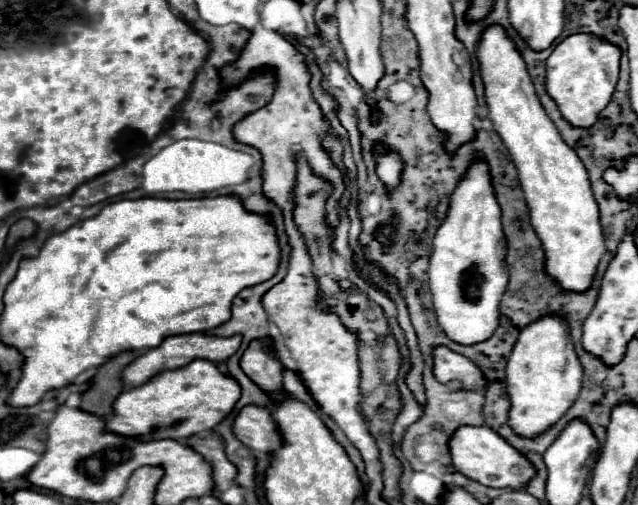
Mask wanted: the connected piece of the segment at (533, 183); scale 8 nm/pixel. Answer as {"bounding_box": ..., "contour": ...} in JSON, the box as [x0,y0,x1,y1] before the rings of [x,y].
{"bounding_box":[476,24,604,292],"contour":[[[490,24],[482,32],[476,44],[476,58],[492,128],[500,134],[518,168],[532,226],[544,244],[546,272],[558,280],[564,290],[584,292],[604,254],[598,204],[592,196],[586,168],[546,116],[528,76],[526,62],[504,26]]]}

